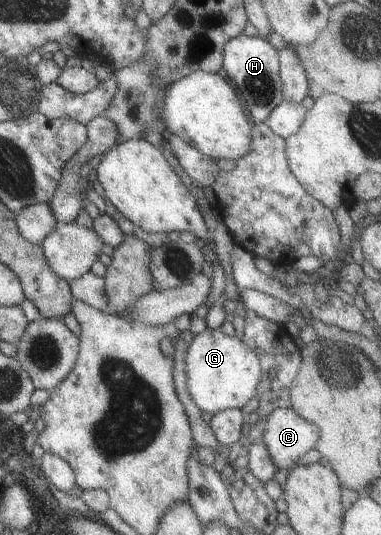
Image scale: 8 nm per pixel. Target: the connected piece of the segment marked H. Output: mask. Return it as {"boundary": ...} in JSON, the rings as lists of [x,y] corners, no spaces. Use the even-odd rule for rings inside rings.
{"boundary":[[[240,33],[229,39],[223,47],[221,67],[224,75],[232,81],[238,101],[245,107],[252,125],[264,121],[270,111],[283,100],[277,51],[266,38]]]}

